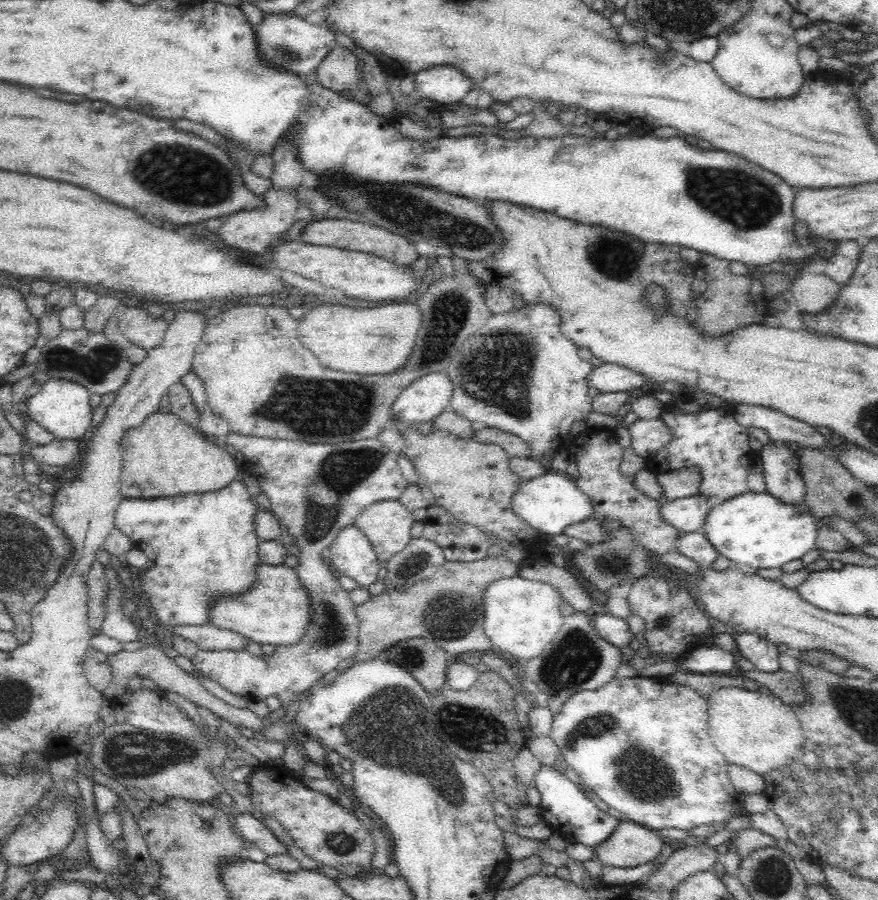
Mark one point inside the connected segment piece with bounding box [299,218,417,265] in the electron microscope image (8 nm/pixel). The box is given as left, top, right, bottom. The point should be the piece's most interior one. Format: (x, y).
(355, 236)

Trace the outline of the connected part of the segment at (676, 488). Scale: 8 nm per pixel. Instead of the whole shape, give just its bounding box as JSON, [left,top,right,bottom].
[655,468,701,501]

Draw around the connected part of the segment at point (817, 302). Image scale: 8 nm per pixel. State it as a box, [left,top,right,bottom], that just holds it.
[790,269,839,312]

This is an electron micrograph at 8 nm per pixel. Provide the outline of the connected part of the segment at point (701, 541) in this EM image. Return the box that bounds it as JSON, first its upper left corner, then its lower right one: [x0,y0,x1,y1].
[674,531,718,567]

